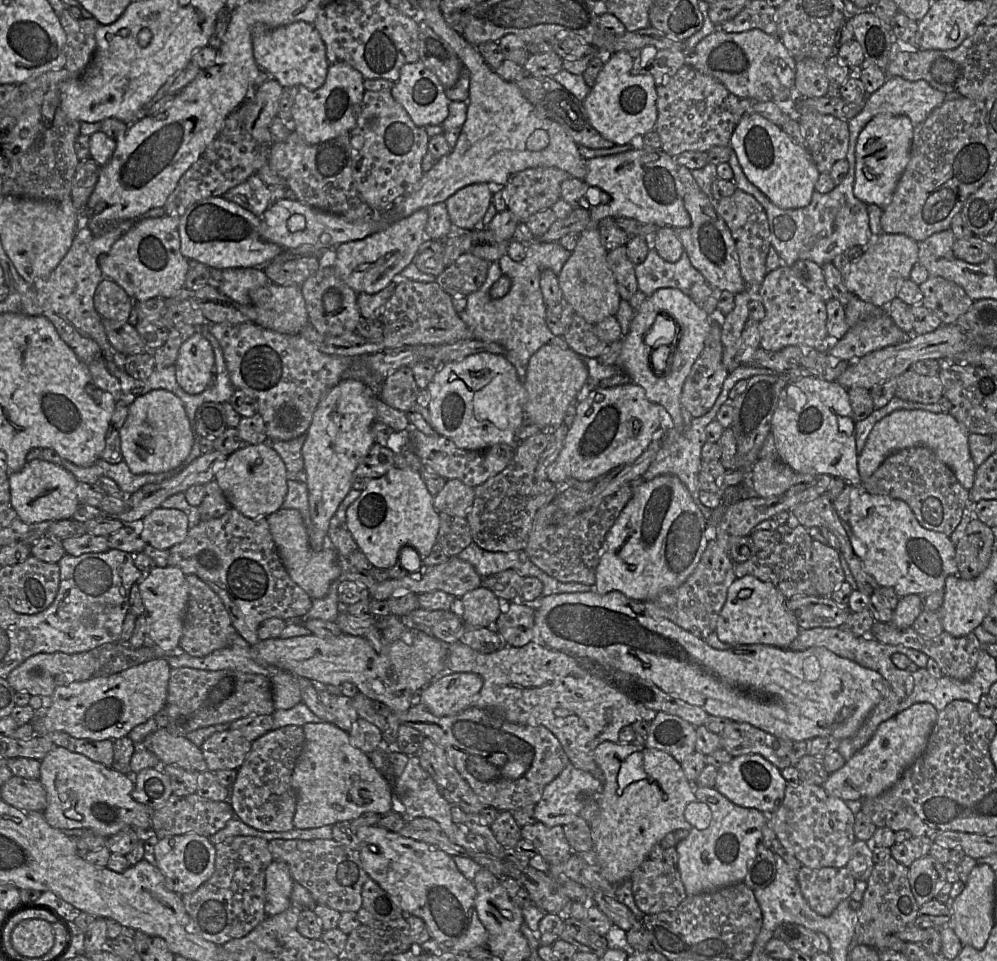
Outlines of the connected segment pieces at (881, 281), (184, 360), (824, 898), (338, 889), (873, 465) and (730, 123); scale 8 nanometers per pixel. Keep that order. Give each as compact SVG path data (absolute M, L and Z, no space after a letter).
M882 233L875 237L871 245L859 258L850 261L842 273L846 287L865 302L878 307L886 307L897 297L900 284L910 278L910 273L918 263L919 243L904 234Z
M197 331L180 347L175 363L176 379L190 395L203 392L215 374L215 355L210 342Z
M802 866L797 881L810 908L824 917L831 915L841 901L850 899L856 882L846 866L820 869Z
M276 839L269 841L268 847L273 861L285 863L289 868L292 879L306 888L317 904L325 905L340 913L345 911L356 912L362 907L361 890L364 882L368 878L368 874L362 866L357 850L352 850L334 839Z
M896 410L882 418L871 430L865 446L858 455L858 470L863 481L894 452L915 446L925 446L946 464L955 474L959 483L967 490L973 487L977 467L971 457L968 430L950 413L932 413L926 410Z
M684 64L667 84L657 86L656 89L655 131L660 137L663 152L670 157L676 157L685 151L707 152L714 146L730 145L740 99L721 82Z

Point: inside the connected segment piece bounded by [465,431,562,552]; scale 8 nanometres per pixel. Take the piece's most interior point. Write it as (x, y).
(500, 520)

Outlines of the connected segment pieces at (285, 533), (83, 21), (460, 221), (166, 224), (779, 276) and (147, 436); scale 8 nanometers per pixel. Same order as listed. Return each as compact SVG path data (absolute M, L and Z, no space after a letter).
M280 508L270 514L267 521L279 557L290 578L312 600L323 598L328 593L332 582L342 577L336 550L330 545L325 546L321 551L314 551L310 547L307 528L296 509Z
M68 9L58 15L66 34L65 68L73 77L80 76L90 64L96 48L95 33L99 22L94 18L75 18Z
M489 183L465 186L446 200L446 207L454 229L472 231L480 223L492 201Z
M164 216L138 222L117 240L107 255L99 257L105 279L118 284L135 303L154 298L169 299L185 288L189 260L180 252L180 217Z
M779 266L766 274L758 288L765 307L765 317L759 323L760 347L778 351L787 346L807 346L824 349L827 332L826 302L812 293L788 266Z
M164 389L152 390L128 406L120 437L123 459L133 474L158 474L176 469L187 458L194 443L182 400Z

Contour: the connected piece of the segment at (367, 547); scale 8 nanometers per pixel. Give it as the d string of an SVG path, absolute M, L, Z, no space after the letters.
M394 466L385 475L367 482L366 488L347 508L345 527L358 549L376 568L391 568L403 547L411 547L421 559L426 558L436 544L439 530L439 512L434 508L433 499L419 470Z

